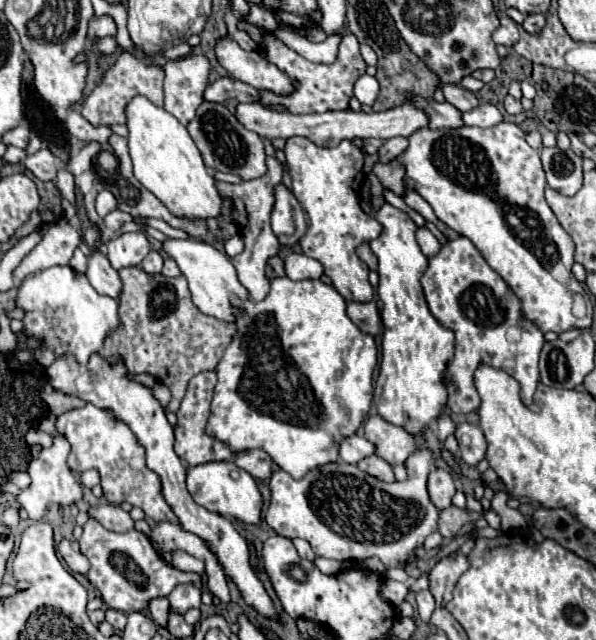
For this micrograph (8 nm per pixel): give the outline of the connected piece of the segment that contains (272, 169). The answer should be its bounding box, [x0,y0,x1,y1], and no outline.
[216,157,282,301]

